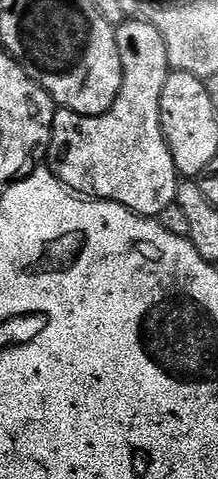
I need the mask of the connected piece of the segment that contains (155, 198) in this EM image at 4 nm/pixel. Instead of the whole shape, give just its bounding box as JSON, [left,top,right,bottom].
[45,17,181,217]

